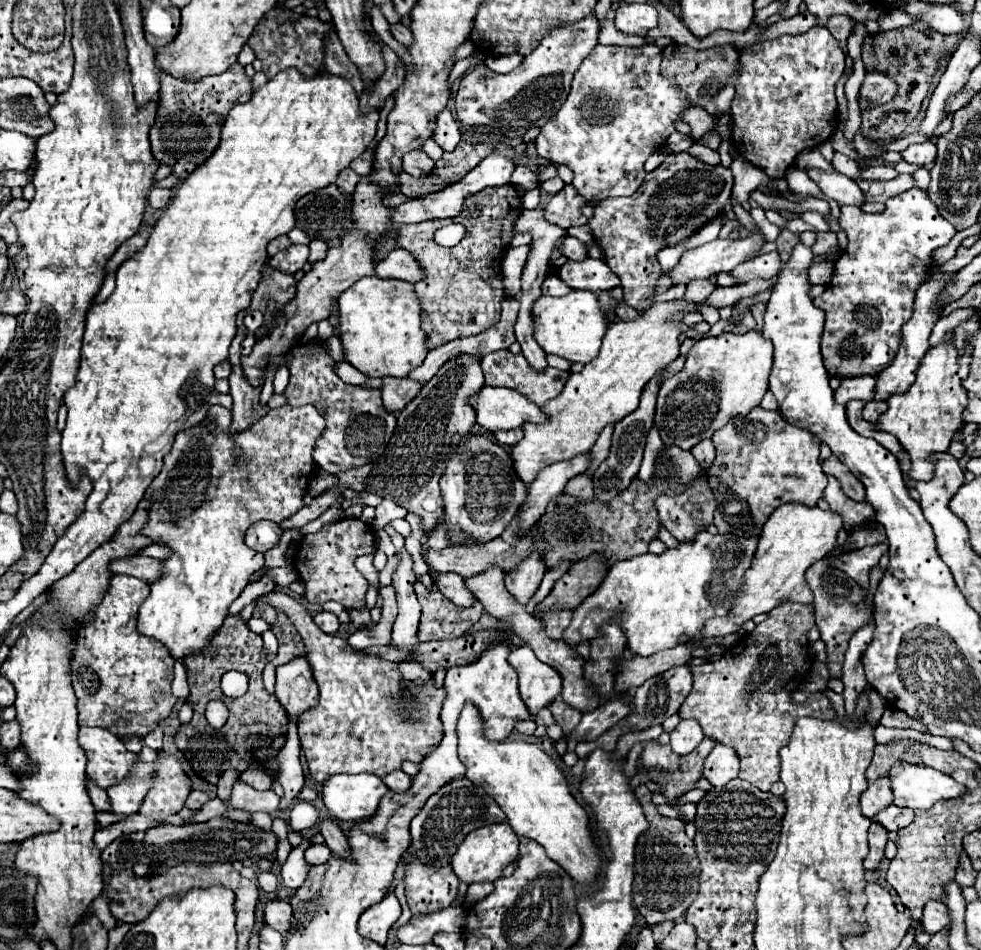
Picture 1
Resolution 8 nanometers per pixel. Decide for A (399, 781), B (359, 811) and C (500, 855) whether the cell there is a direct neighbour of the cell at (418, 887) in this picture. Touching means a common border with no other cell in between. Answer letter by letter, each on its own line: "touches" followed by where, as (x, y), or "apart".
A: apart
B: apart
C: touches (454, 872)

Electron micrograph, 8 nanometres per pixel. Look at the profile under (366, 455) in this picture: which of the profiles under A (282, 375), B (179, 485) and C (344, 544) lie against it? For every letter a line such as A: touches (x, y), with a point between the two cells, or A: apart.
A: touches (288, 377)
B: touches (322, 431)
C: apart

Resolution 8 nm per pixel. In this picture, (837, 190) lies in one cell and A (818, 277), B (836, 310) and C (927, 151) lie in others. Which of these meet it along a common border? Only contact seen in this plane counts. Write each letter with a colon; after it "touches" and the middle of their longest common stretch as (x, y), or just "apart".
A: apart
B: touches (850, 205)
C: apart

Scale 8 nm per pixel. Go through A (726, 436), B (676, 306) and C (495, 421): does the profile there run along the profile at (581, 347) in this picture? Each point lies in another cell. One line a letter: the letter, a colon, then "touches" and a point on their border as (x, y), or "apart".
A: apart
B: touches (601, 341)
C: apart

